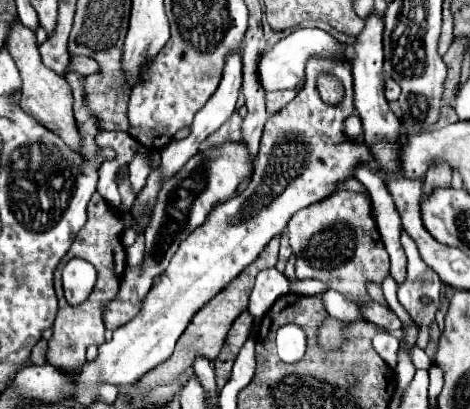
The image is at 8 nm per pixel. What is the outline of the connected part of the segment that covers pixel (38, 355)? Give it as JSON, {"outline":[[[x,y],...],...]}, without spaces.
{"outline":[[[39,340],[33,350],[31,350],[31,362],[33,364],[45,364],[45,350],[47,350],[47,342]]]}

